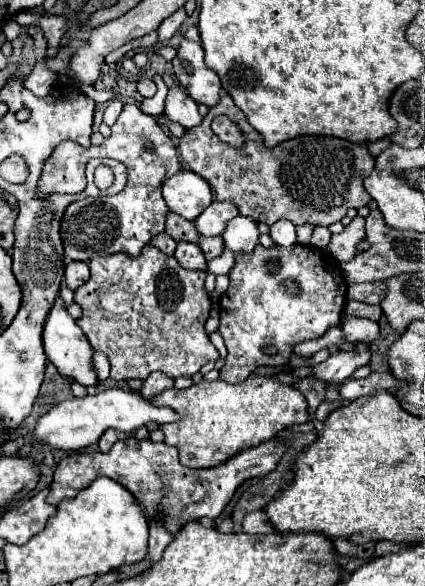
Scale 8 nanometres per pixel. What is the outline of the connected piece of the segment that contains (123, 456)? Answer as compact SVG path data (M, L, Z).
M131 437L117 441L109 453L79 453L75 457L61 459L55 469L47 501L51 505L59 505L63 499L73 499L79 491L87 489L97 475L105 475L133 493L137 503L143 507L147 523L159 523L175 535L189 521L199 521L203 517L215 519L227 507L235 489L249 477L263 477L273 471L283 451L285 447L271 439L257 447L239 451L237 457L231 457L217 467L197 471L179 463L177 449L165 443L151 443L149 439L139 441Z

